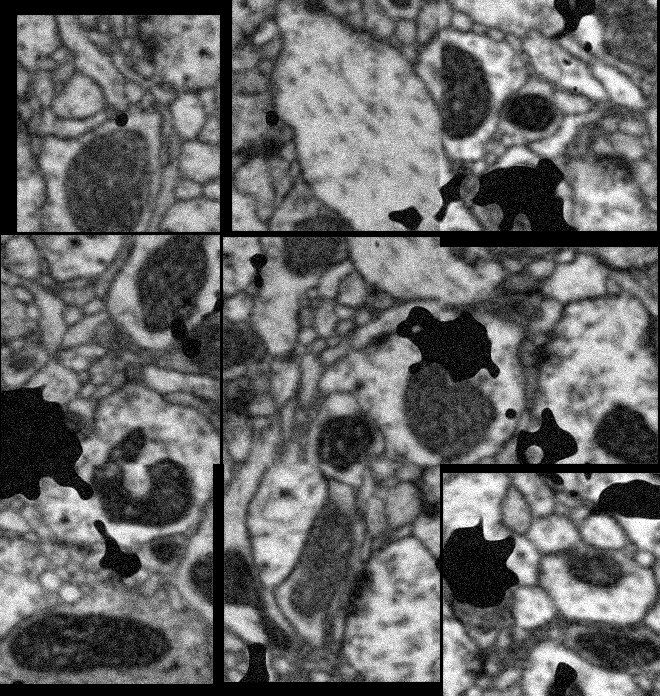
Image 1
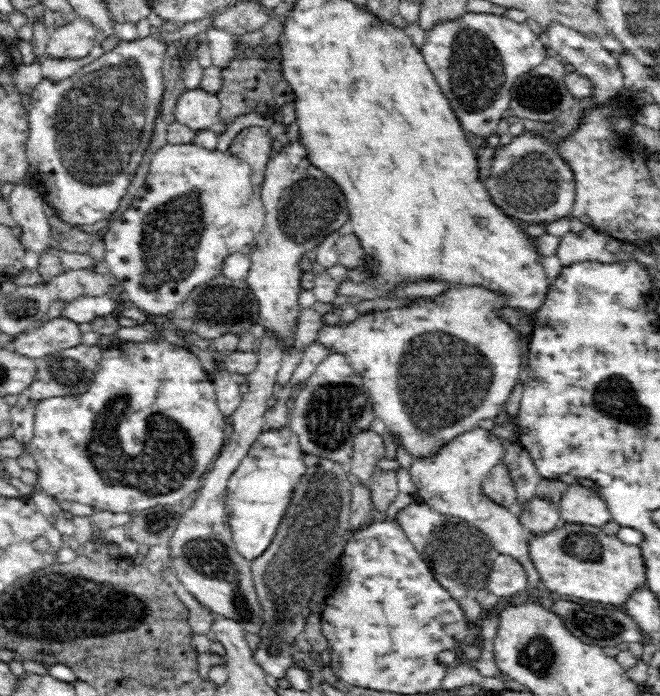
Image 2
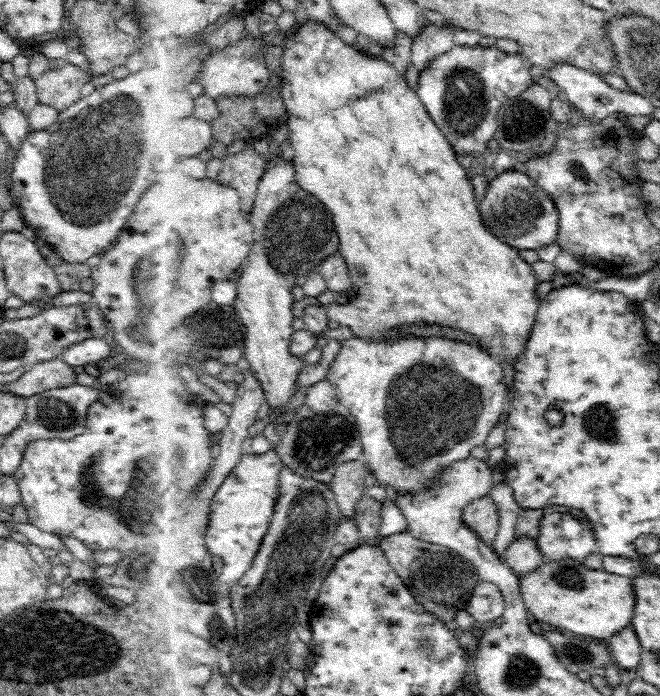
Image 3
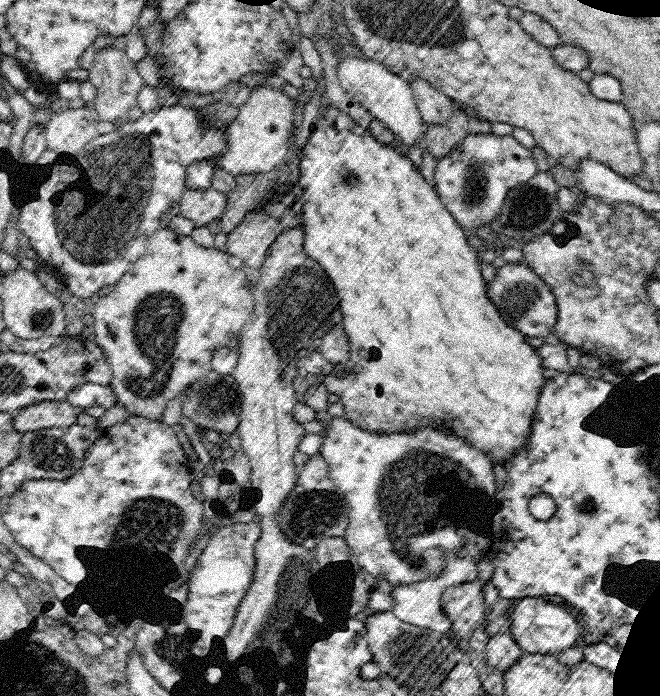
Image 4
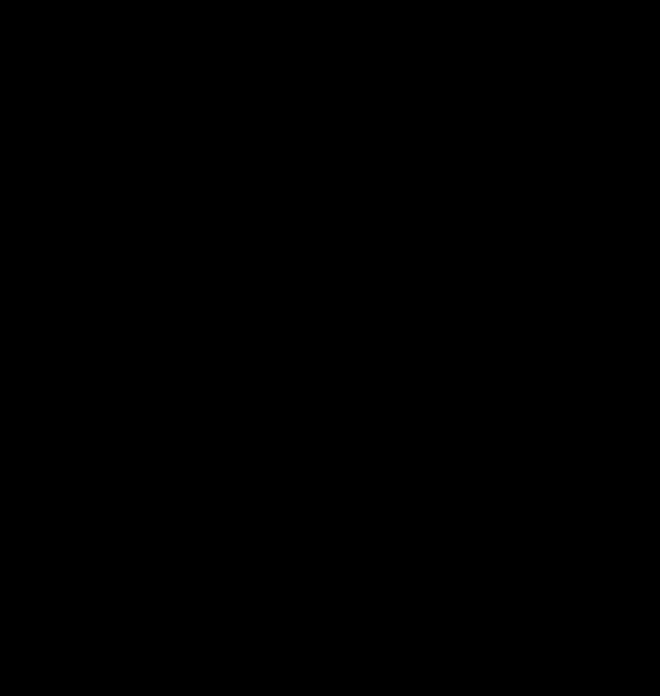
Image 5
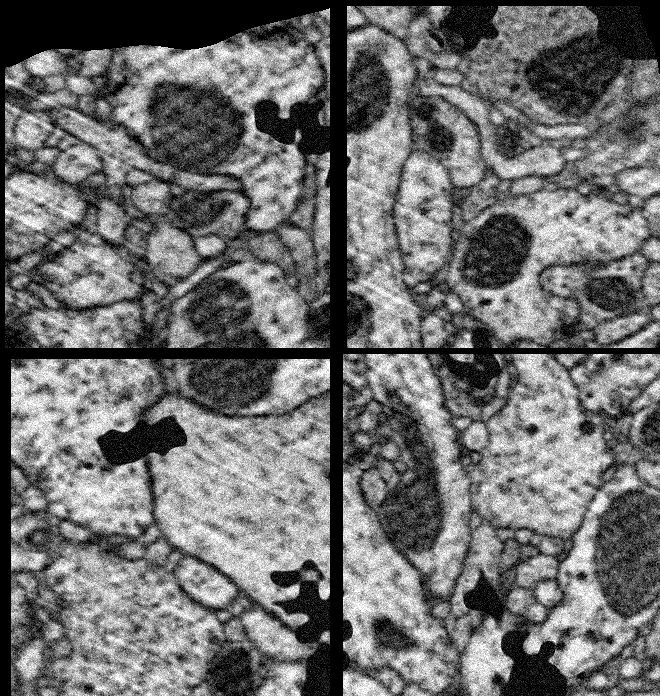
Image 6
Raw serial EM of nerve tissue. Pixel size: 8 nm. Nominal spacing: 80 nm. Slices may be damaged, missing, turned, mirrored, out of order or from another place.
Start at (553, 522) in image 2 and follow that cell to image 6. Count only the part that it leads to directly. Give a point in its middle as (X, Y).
(112, 222)

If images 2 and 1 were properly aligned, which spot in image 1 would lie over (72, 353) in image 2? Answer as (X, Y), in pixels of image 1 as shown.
(77, 403)

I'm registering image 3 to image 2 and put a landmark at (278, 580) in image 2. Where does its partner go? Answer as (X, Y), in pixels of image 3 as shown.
(263, 605)

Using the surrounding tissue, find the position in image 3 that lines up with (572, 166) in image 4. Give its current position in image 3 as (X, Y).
(558, 76)

